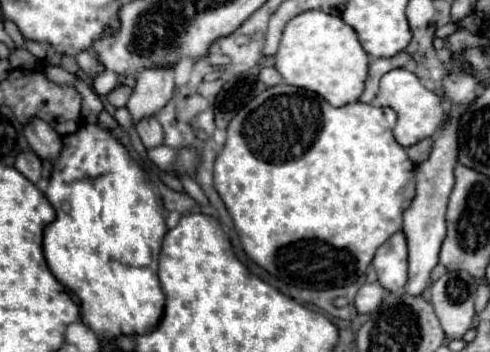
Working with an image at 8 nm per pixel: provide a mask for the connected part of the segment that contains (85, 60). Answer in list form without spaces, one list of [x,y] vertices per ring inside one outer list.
[[[81,52],[75,60],[77,60],[79,68],[81,68],[89,78],[97,78],[97,76],[105,70],[105,66],[103,66],[93,54],[89,54],[89,52]]]

